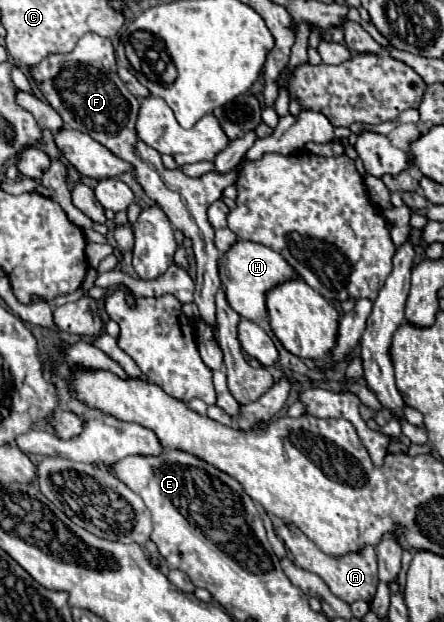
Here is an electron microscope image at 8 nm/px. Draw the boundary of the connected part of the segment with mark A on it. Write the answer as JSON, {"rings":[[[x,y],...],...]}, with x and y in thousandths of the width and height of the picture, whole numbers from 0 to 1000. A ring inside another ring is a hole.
{"rings":[[[633,844],[624,850],[624,860],[633,863],[633,870],[642,873],[642,879],[651,883],[651,889],[660,892],[664,908],[673,908],[678,915],[691,915],[700,921],[714,921],[736,944],[750,950],[750,957],[759,957],[764,963],[795,969],[804,963],[818,963],[827,969],[840,966],[845,950],[849,950],[849,892],[840,879],[822,879],[818,892],[813,889],[786,889],[777,895],[741,895],[732,892],[700,867],[691,867],[678,854],[651,854],[646,844]]]}

